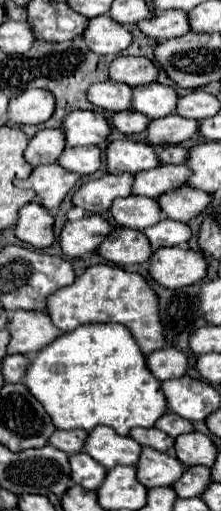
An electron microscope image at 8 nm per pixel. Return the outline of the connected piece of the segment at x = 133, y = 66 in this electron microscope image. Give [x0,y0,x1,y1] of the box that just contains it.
[110,57,158,87]

